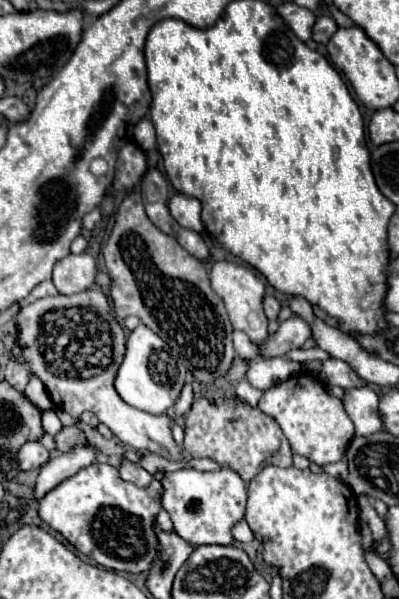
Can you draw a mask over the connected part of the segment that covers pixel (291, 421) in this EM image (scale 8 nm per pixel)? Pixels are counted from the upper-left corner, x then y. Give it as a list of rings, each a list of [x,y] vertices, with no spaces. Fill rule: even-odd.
[[[299,374],[281,382],[279,386],[273,386],[271,390],[265,390],[259,400],[259,408],[279,422],[295,454],[305,456],[319,466],[345,458],[347,444],[353,438],[353,422],[343,410],[341,400],[331,396],[323,382],[311,374]]]

